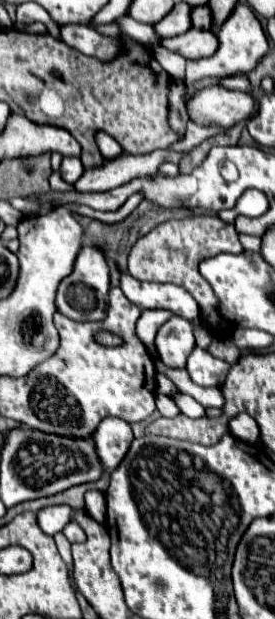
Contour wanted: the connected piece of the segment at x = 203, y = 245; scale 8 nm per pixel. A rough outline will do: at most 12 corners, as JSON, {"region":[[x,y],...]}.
{"region":[[219,217],[173,219],[135,243],[129,273],[185,287],[217,339],[233,325],[199,273],[243,253]]}

